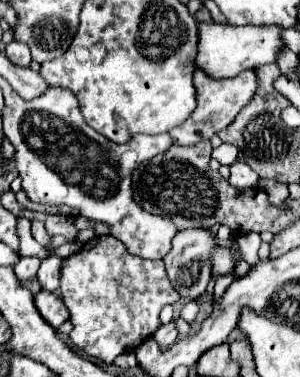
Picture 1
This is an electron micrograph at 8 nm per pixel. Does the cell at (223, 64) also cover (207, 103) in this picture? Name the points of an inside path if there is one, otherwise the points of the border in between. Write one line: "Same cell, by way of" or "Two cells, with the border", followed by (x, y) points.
Two cells, with the border (195, 68), (201, 68), (206, 71), (206, 74), (217, 79), (237, 76), (244, 70), (254, 69), (256, 71)

